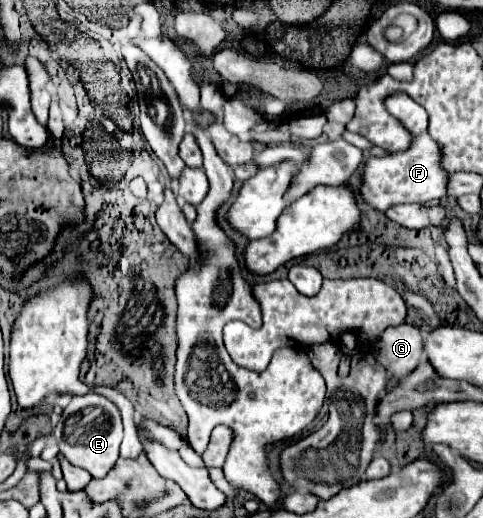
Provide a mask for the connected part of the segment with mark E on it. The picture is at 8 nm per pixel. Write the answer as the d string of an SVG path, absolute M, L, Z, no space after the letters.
M89 393L85 397L73 397L73 403L69 403L67 409L63 411L63 417L71 417L71 415L79 417L77 425L81 425L81 427L73 435L65 435L63 425L59 425L55 429L55 437L59 439L61 455L71 465L89 471L93 477L103 477L105 473L109 473L115 467L115 463L119 459L119 445L123 441L123 425L121 425L119 409L105 397Z

